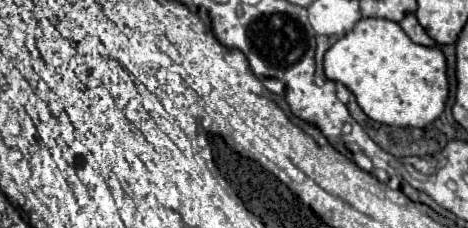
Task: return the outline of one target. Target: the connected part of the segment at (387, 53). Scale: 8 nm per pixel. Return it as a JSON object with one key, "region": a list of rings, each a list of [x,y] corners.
{"region":[[[386,18],[358,20],[354,30],[326,52],[324,72],[330,80],[350,88],[366,116],[388,126],[424,128],[432,124],[444,112],[450,92],[442,50],[414,44],[398,22]]]}

